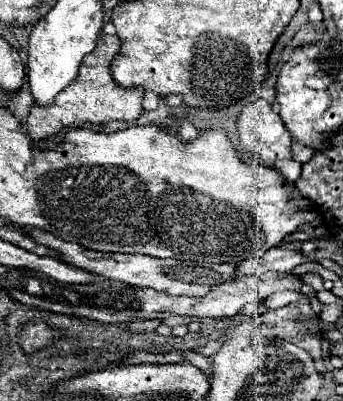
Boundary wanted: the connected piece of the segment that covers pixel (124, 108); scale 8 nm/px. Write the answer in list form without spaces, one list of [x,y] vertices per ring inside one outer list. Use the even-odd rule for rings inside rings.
[[[102,32],[96,42],[96,48],[84,58],[78,70],[78,78],[56,96],[56,102],[50,108],[32,106],[30,116],[26,120],[26,130],[34,142],[52,138],[70,126],[80,126],[80,122],[102,122],[104,124],[112,120],[134,122],[140,118],[144,90],[120,88],[110,76],[110,60],[114,58],[118,50],[120,50],[120,38],[108,36]]]

